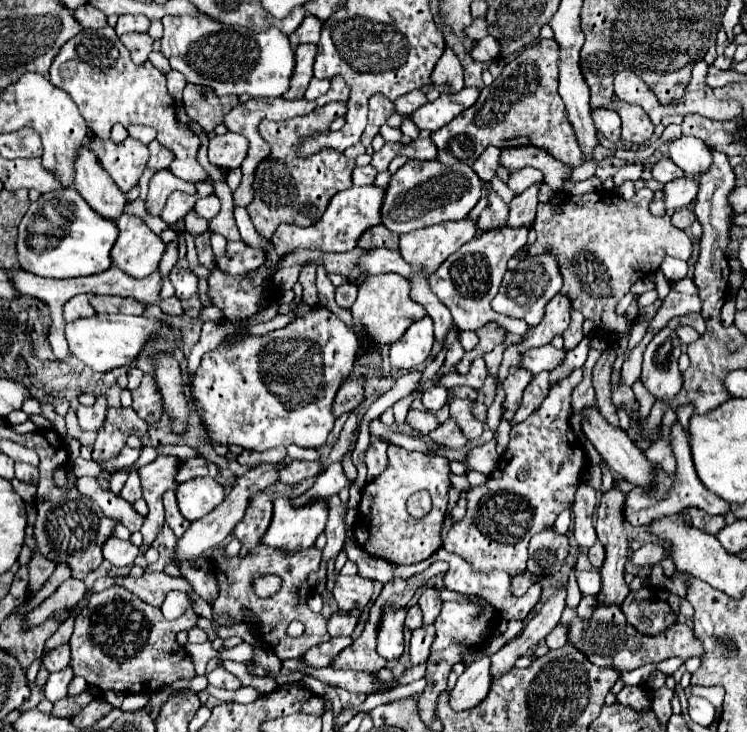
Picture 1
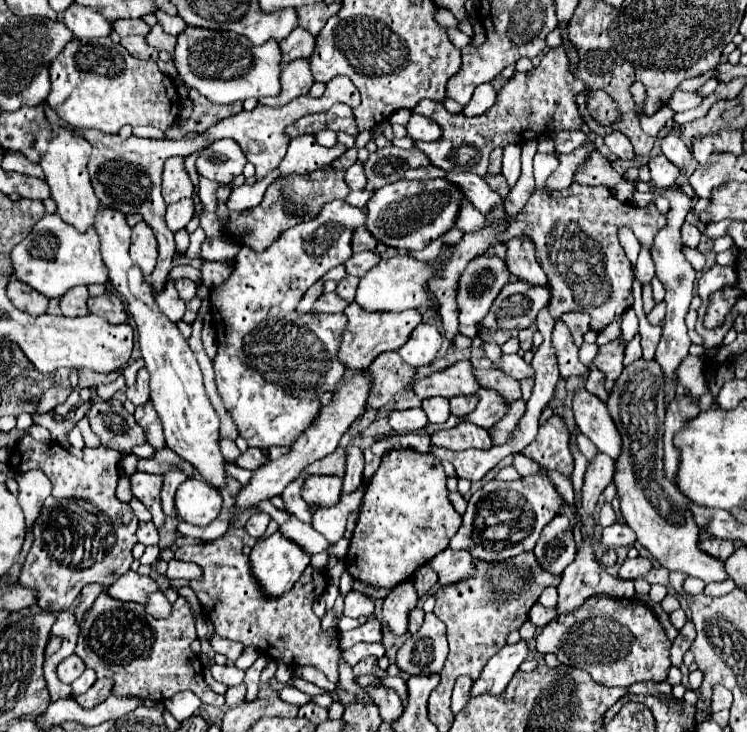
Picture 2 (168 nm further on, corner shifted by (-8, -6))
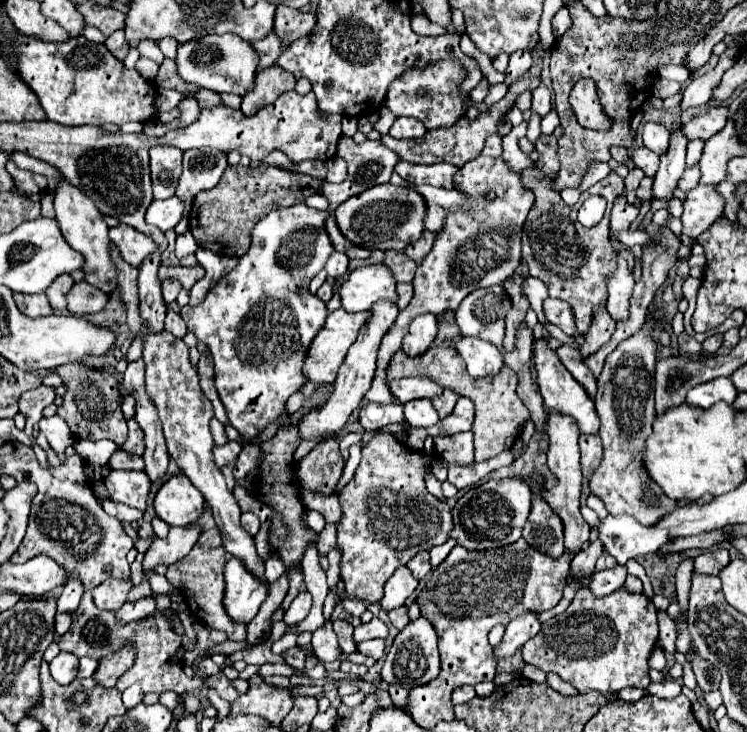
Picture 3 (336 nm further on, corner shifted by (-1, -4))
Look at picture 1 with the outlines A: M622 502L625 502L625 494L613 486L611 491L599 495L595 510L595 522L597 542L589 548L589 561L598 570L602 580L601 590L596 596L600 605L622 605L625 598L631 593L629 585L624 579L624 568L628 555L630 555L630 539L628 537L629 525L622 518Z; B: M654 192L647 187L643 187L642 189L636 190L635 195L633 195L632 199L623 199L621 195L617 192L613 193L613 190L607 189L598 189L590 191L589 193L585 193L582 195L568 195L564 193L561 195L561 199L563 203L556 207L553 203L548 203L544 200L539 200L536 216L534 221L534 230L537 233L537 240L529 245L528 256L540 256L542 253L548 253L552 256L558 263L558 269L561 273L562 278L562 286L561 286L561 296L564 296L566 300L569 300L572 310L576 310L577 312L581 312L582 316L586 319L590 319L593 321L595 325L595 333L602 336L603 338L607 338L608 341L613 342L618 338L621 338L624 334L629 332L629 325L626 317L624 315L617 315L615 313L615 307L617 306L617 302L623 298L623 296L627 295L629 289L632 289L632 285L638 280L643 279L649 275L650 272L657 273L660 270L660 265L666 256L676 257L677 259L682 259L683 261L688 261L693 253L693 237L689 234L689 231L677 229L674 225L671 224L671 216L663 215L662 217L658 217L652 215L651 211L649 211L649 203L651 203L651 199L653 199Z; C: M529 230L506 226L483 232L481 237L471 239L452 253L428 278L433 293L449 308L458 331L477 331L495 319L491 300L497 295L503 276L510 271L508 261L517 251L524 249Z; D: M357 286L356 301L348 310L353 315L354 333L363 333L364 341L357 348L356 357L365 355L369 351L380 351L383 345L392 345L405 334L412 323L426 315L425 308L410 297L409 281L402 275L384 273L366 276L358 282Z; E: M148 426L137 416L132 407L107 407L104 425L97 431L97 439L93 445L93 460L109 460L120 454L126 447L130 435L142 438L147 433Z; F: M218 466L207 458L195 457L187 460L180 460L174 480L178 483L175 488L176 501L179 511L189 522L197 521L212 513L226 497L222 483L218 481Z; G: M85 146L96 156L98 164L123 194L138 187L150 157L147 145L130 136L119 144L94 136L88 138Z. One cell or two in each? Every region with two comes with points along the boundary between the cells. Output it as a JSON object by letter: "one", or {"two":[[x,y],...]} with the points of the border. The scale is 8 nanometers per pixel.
{"A":{"two":[[599,540],[605,555],[601,566],[597,569]]},"B":"one","C":"one","D":"one","E":"one","F":{"two":[[216,478],[195,477],[178,483]]},"G":"one"}

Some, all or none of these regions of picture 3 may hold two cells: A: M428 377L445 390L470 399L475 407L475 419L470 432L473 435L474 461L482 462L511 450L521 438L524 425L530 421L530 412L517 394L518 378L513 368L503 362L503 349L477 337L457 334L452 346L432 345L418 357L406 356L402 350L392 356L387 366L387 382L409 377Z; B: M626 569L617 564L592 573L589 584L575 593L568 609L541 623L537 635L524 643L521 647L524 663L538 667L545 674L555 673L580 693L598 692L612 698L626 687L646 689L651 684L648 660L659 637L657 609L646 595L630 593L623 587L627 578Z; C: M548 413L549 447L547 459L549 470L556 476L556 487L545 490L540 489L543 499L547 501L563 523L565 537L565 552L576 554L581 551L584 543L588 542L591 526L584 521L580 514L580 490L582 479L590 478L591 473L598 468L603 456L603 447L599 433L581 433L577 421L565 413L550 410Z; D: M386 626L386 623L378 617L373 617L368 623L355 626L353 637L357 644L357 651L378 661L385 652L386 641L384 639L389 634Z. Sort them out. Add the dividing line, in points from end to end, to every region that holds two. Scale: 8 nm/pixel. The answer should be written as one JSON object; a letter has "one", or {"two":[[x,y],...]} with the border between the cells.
{"A":{"two":[[451,347],[465,363],[466,371],[474,377],[491,375],[498,372],[503,362]]},"B":{"two":[[587,586],[596,597],[605,596],[622,587]]},"C":{"two":[[581,433],[578,437],[578,445],[580,450],[580,471],[583,478]]},"D":{"two":[[383,639],[380,637],[369,638],[356,643]]}}

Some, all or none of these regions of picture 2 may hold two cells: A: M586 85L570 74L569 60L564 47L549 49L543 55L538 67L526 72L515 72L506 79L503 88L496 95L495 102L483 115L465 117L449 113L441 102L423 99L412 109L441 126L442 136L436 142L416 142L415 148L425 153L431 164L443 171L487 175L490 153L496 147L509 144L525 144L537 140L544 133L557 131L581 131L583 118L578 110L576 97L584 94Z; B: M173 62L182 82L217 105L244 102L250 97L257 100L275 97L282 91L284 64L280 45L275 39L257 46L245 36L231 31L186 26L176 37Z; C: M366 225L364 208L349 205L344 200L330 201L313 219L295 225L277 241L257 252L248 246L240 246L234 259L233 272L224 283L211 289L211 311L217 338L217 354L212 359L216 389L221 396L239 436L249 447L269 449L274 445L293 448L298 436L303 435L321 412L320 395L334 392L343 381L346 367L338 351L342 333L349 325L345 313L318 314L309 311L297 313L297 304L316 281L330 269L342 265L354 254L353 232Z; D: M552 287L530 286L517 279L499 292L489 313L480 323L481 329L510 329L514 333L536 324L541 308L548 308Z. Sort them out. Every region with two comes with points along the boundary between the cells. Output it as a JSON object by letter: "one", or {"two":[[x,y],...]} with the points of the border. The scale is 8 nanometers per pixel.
{"A":"one","B":"one","C":"one","D":"one"}

